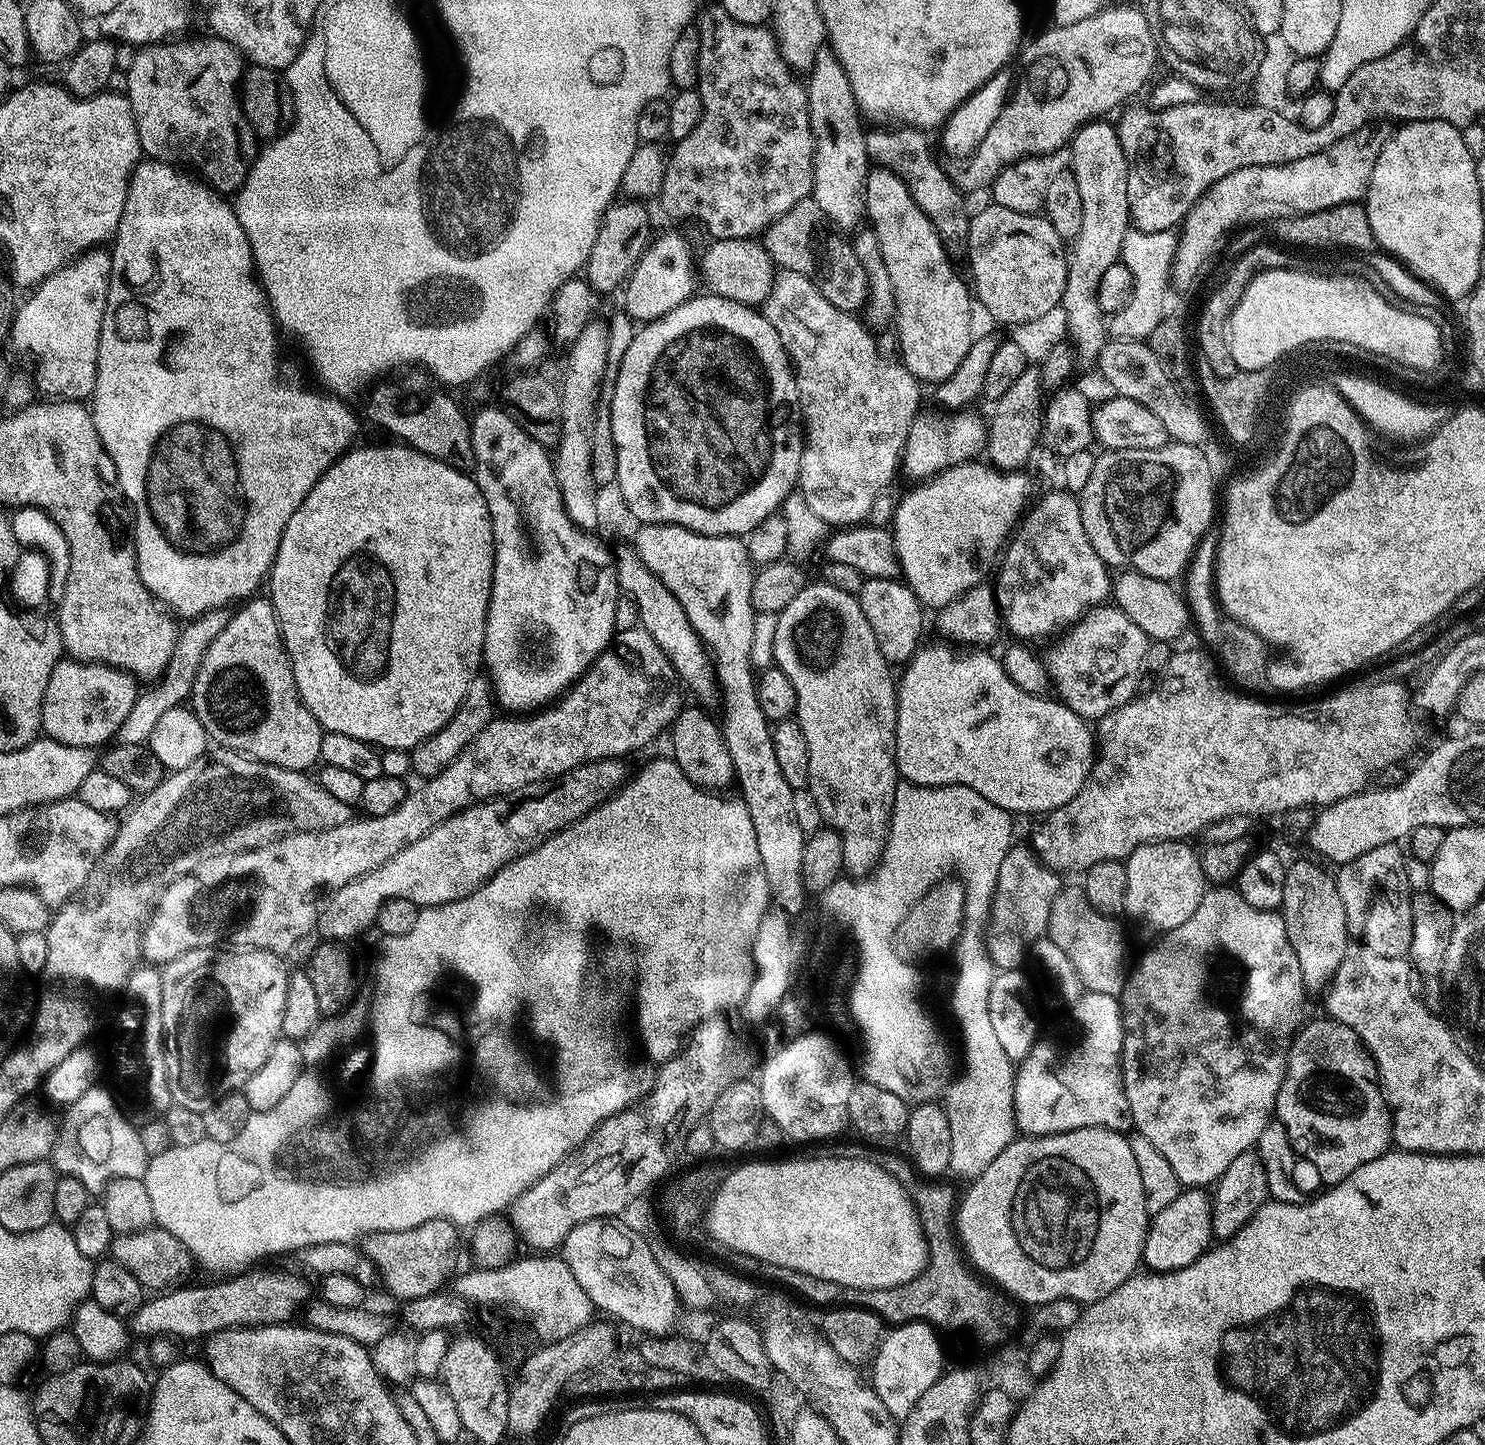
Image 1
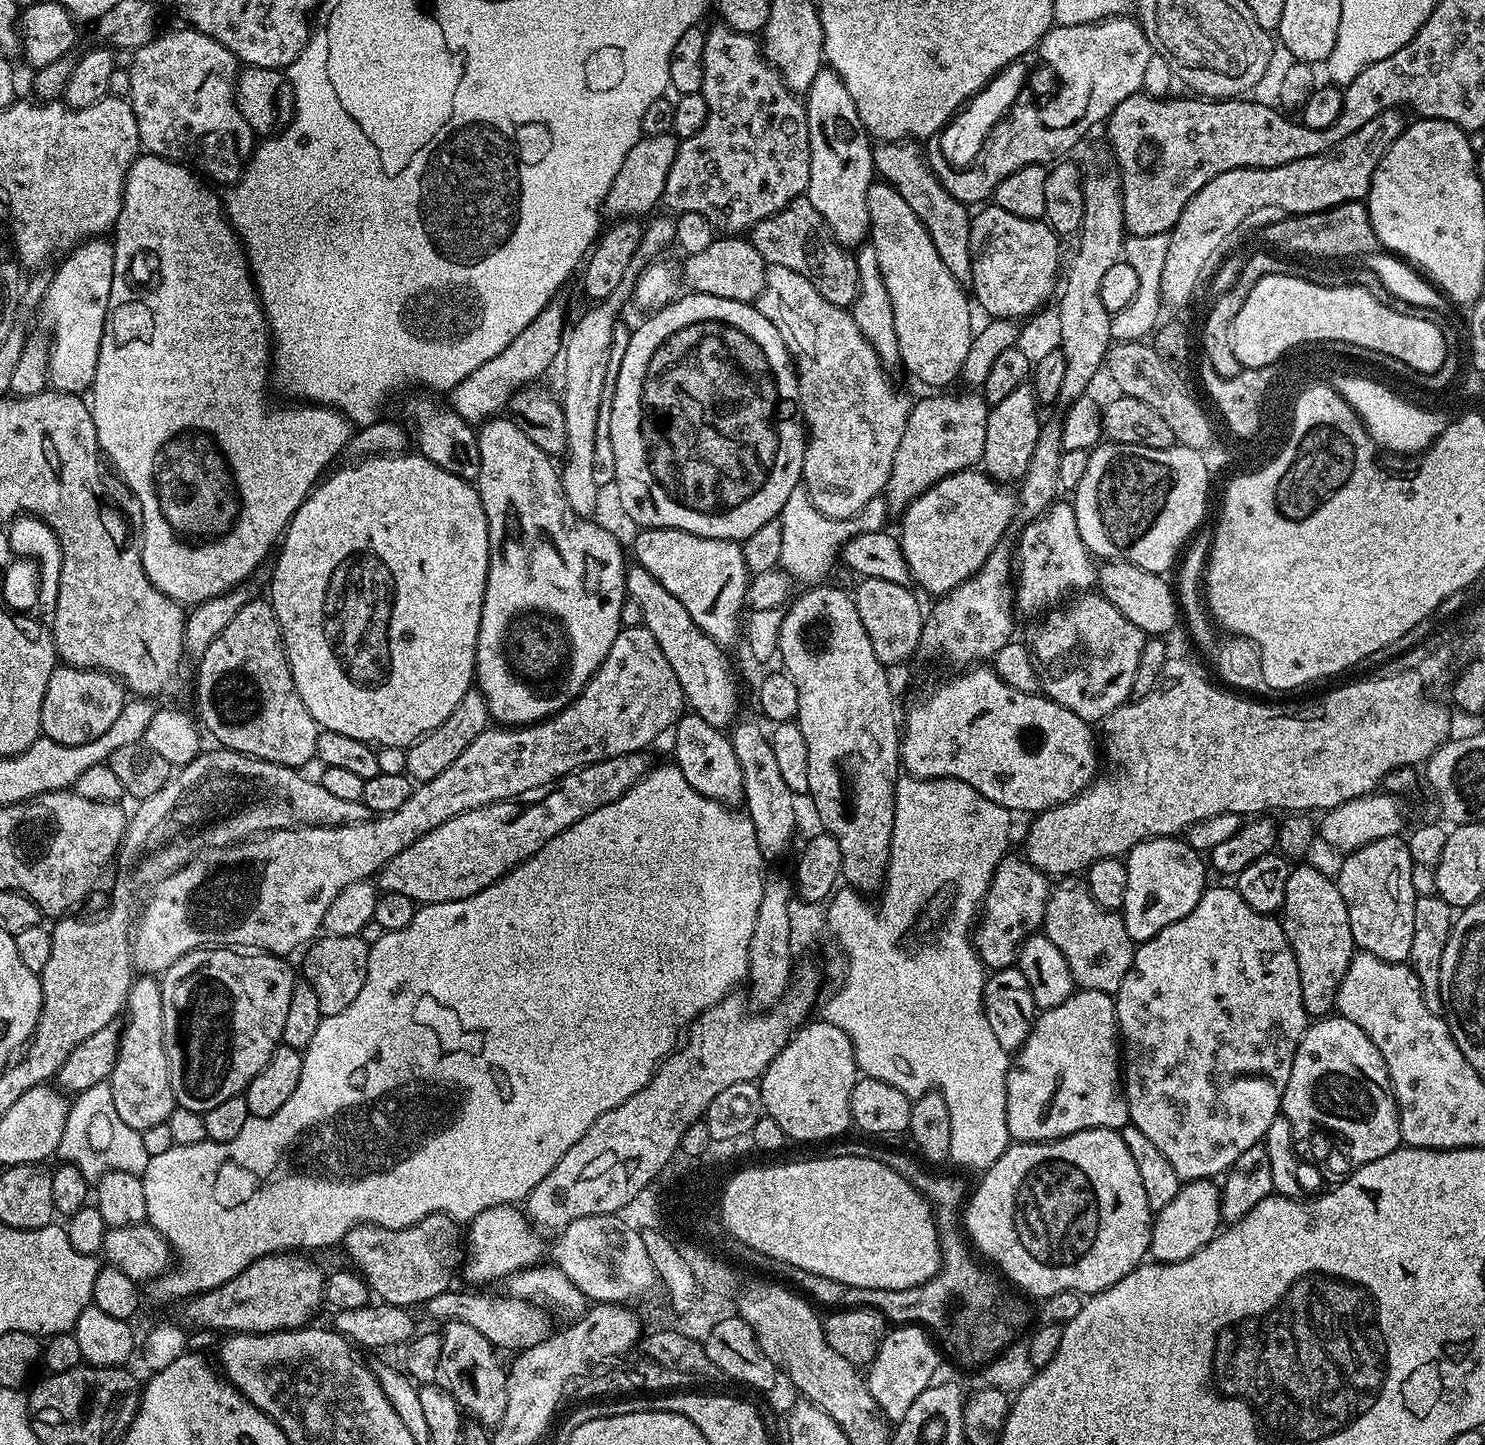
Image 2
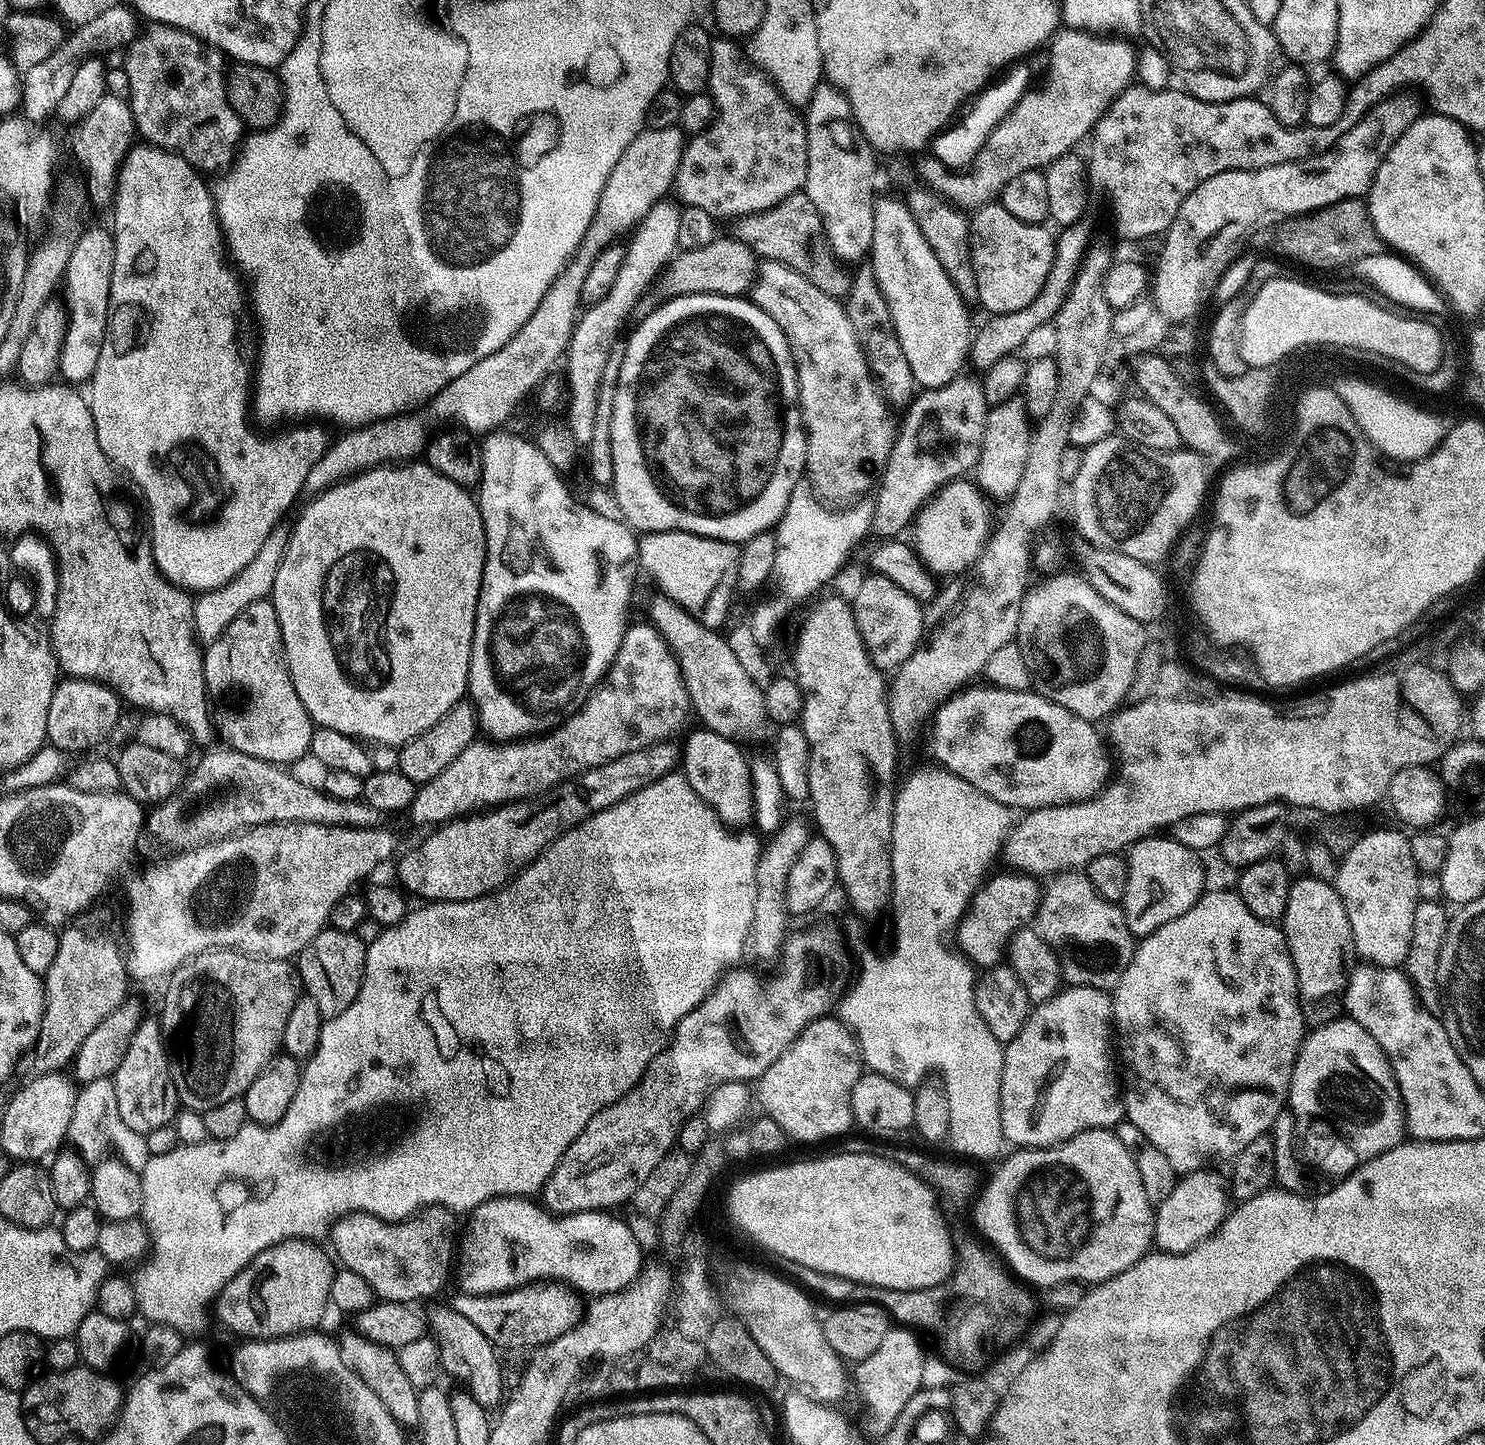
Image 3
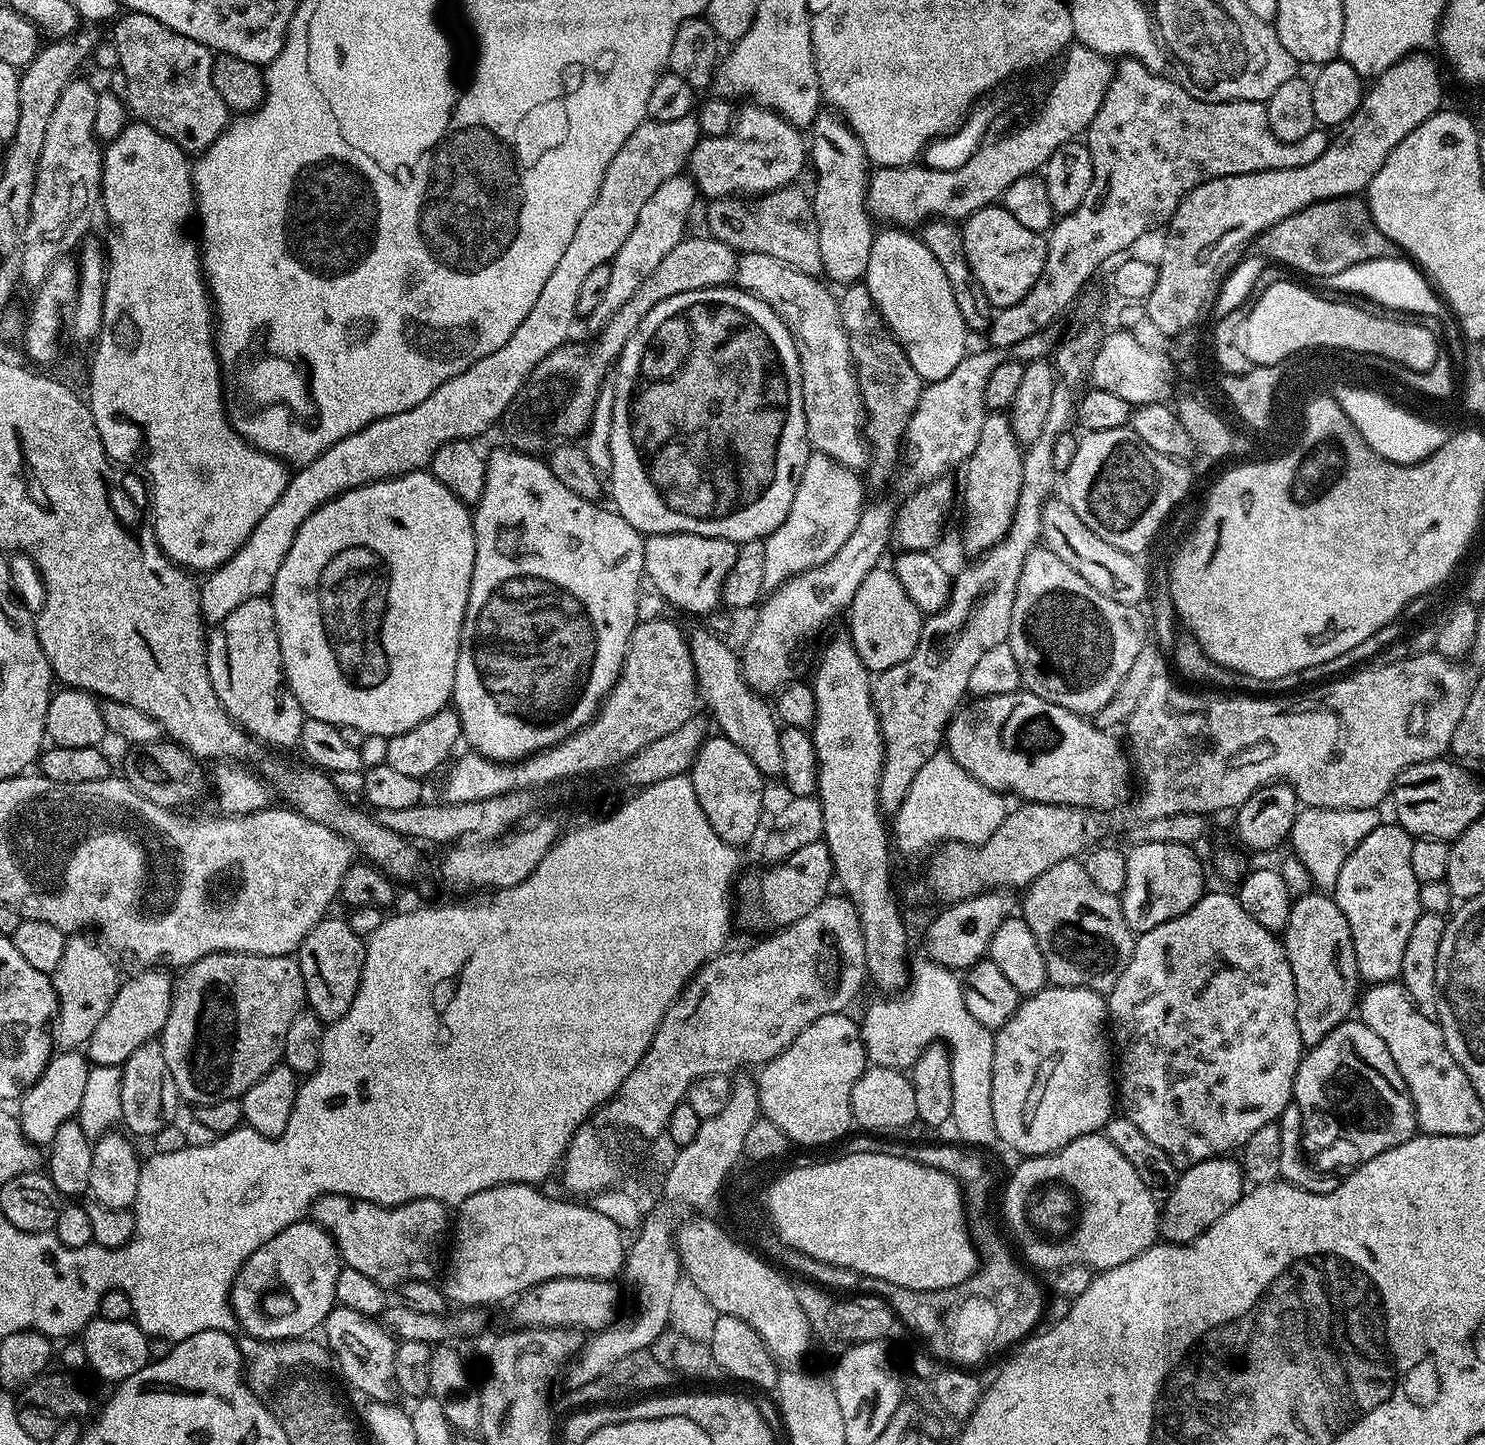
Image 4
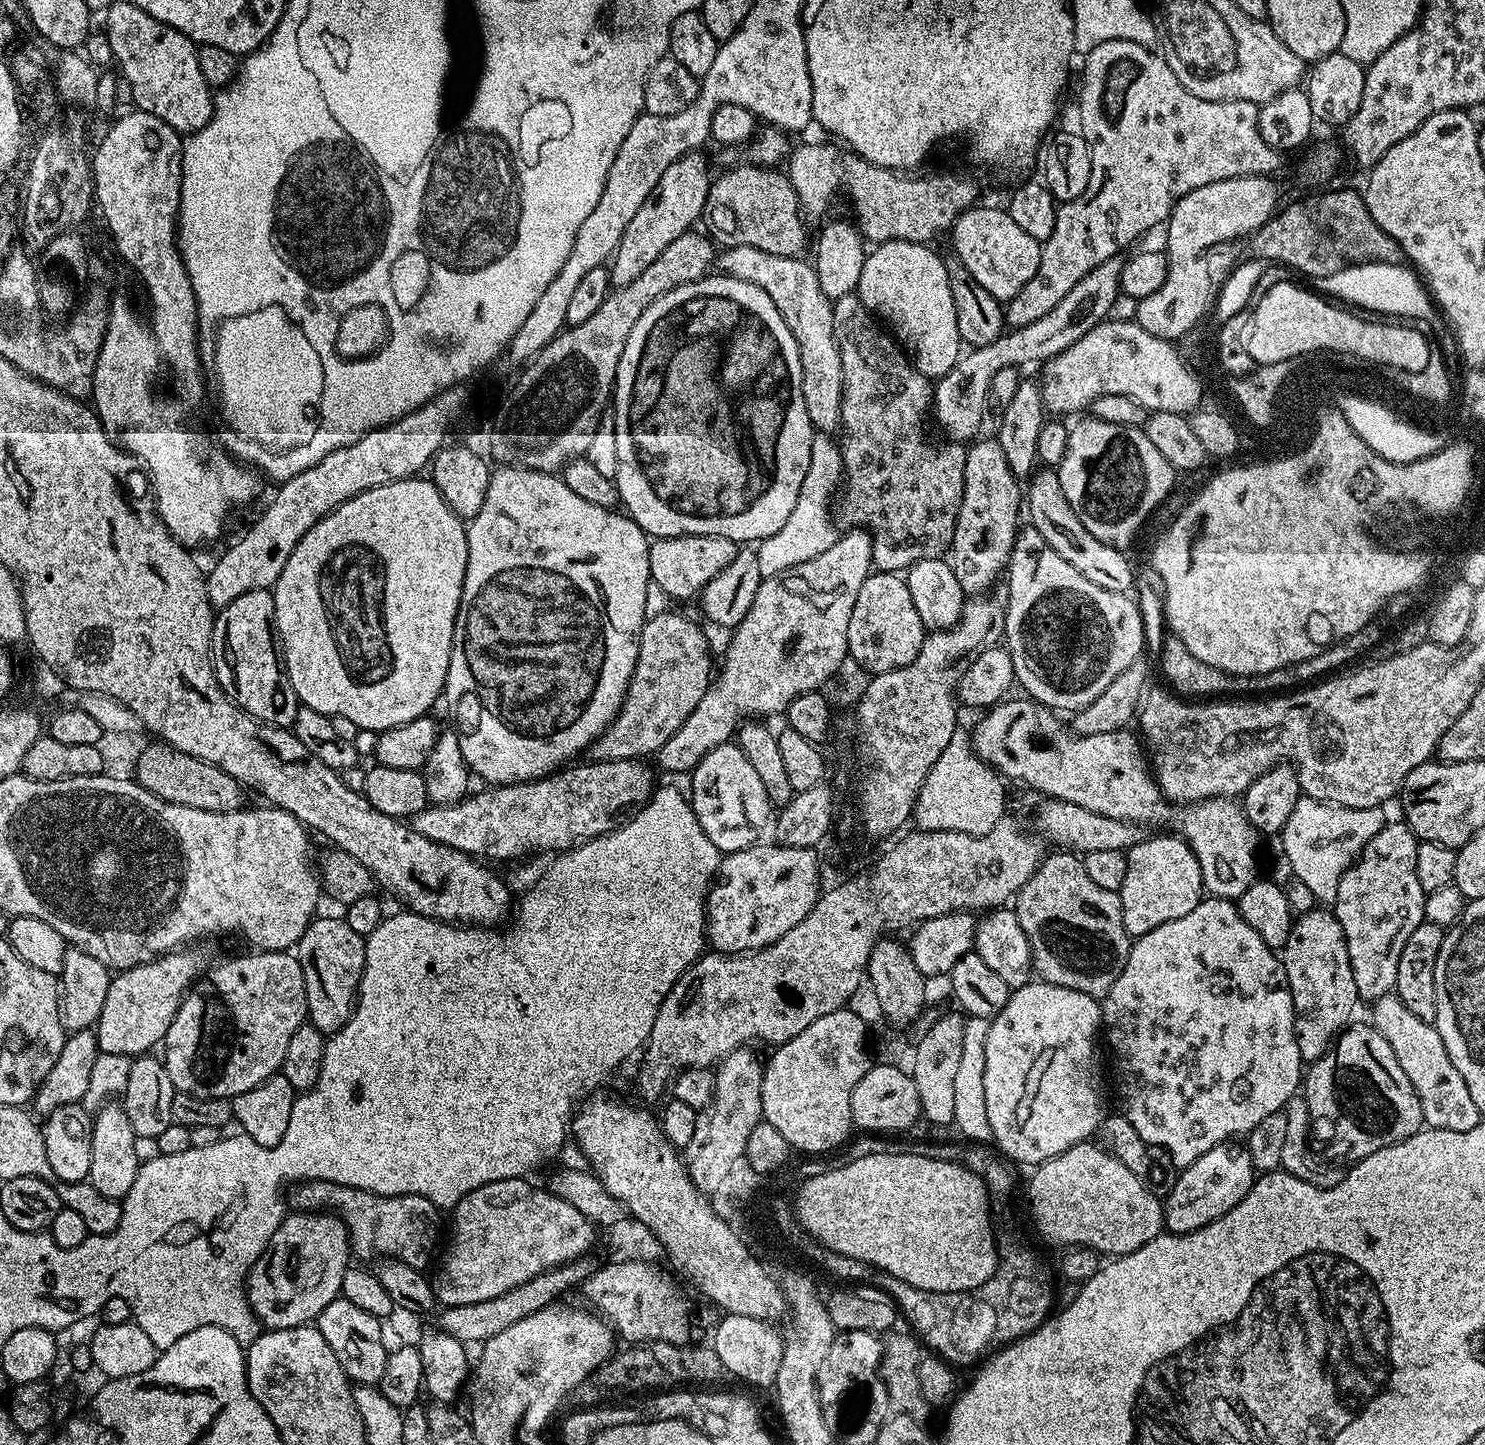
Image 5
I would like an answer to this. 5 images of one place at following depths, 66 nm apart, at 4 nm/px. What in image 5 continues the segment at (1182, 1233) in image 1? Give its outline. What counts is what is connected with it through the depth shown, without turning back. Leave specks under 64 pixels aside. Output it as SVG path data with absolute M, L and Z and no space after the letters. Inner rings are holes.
M1227 1143L1214 1146L1202 1154L1188 1168L1183 1169L1176 1176L1174 1186L1168 1191L1164 1206L1164 1228L1169 1233L1179 1234L1182 1232L1193 1232L1218 1218L1222 1218L1252 1188L1254 1169L1252 1164L1243 1155L1228 1157Z

